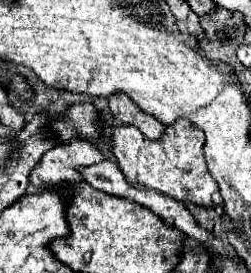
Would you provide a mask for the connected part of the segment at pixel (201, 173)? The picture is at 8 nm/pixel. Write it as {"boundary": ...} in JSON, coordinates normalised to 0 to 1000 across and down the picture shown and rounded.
{"boundary":[[[705,440],[665,469],[649,505],[594,513],[538,462],[482,462],[450,476],[442,542],[474,593],[490,645],[530,681],[570,681],[594,696],[625,696],[705,740],[761,740],[809,762],[841,762],[841,718],[865,703],[865,667],[833,637],[809,571],[809,484],[761,469],[745,440]]]}

